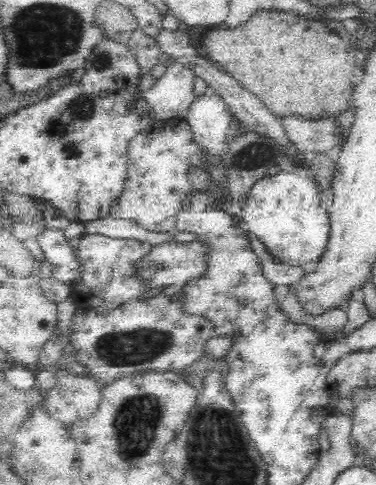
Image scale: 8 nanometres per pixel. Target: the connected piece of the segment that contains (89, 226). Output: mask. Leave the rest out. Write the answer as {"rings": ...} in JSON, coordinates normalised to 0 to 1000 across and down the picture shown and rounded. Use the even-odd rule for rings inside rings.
{"rings":[[[293,443],[226,462],[226,482],[271,482],[314,495],[391,497],[407,509],[452,501],[468,493],[463,478],[399,476],[367,460],[367,454],[324,452]]]}

